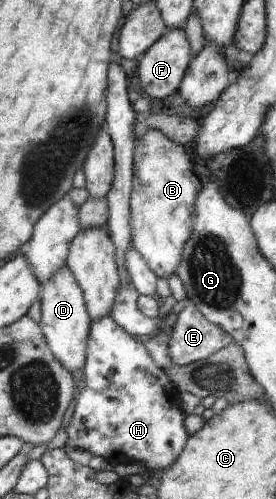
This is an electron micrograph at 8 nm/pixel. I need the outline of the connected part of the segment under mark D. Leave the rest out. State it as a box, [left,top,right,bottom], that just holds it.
[40,264,92,371]

